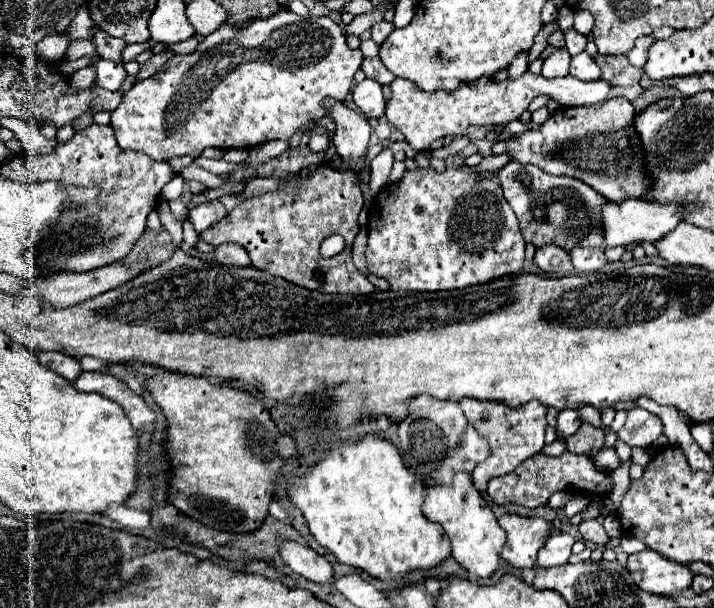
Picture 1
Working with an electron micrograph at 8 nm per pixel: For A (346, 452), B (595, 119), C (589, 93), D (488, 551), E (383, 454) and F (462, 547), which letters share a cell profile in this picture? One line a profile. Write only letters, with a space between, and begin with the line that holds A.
A E
B
C
D F

